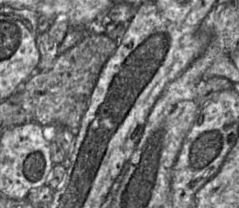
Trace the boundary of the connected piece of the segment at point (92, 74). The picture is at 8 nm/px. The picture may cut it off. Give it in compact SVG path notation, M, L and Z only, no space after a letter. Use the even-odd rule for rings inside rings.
M87 33L79 43L58 55L52 66L45 71L35 71L16 92L22 93L22 107L31 121L50 130L64 126L76 132L98 76L106 61L116 51L119 42L104 33Z

